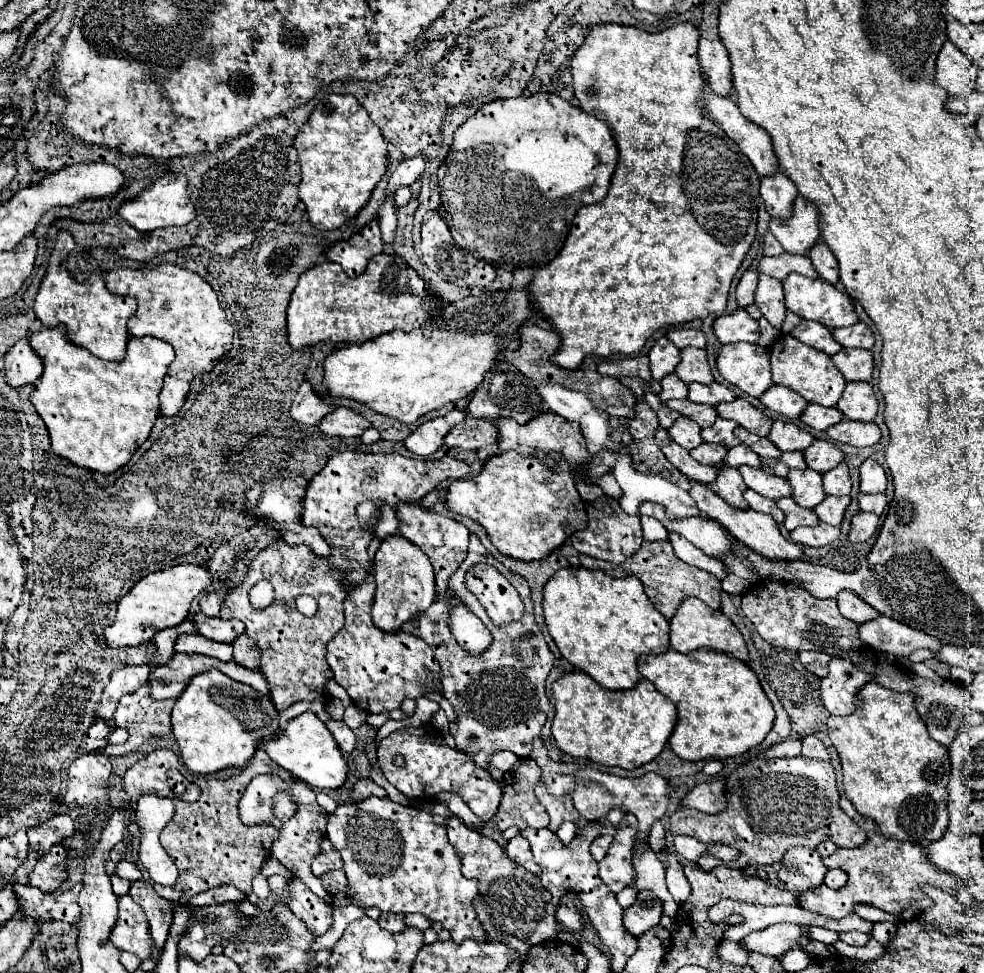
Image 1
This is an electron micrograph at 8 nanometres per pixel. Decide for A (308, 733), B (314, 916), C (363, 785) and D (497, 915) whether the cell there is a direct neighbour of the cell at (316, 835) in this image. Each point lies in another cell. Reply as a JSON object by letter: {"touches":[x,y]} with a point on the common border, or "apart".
{"A":{"touches":[306,783]},"B":{"touches":[307,886]},"C":"apart","D":"apart"}

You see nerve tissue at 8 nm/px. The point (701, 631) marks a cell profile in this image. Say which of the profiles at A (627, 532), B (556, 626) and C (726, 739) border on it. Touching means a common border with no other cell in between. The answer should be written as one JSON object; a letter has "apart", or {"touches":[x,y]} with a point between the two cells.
{"A":"apart","B":{"touches":[669,635]},"C":{"touches":[713,650]}}

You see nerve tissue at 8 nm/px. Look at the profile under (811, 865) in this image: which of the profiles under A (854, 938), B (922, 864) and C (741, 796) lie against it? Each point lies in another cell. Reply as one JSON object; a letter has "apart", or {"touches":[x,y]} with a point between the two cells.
{"A":"apart","B":{"touches":[811,888]},"C":{"touches":[794,846]}}

